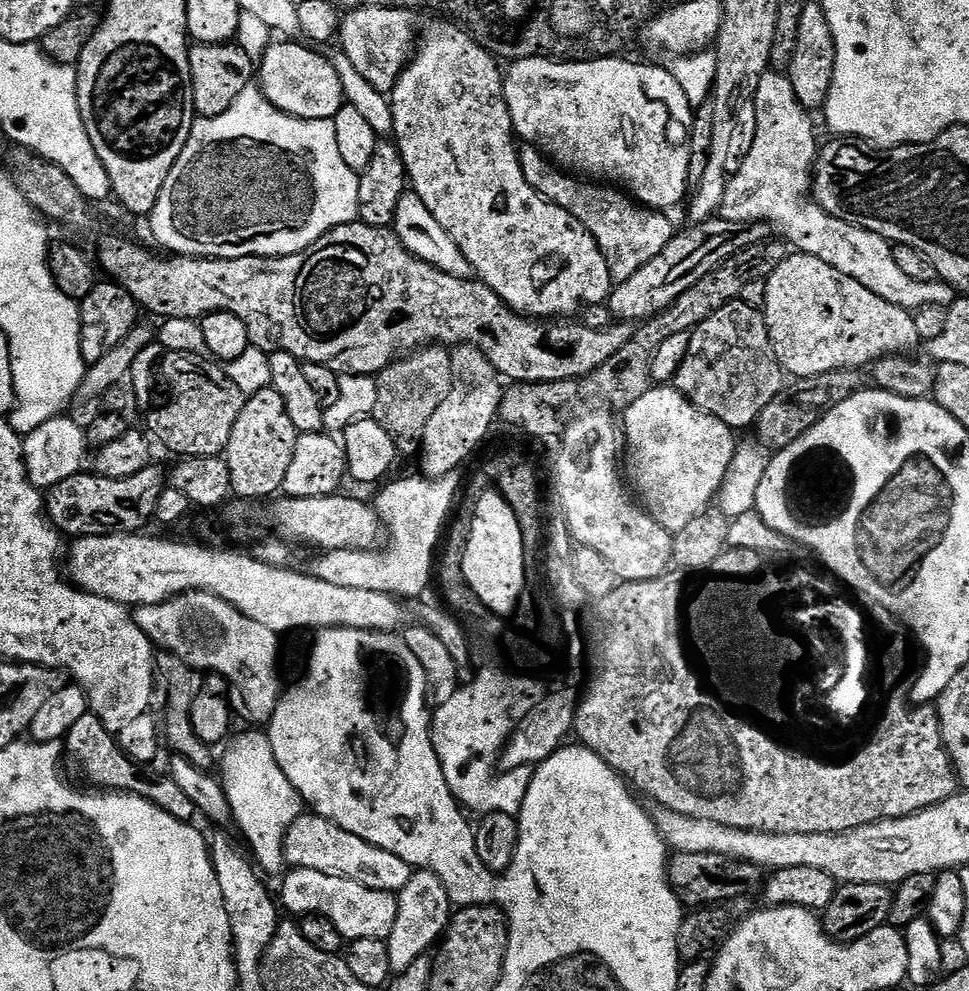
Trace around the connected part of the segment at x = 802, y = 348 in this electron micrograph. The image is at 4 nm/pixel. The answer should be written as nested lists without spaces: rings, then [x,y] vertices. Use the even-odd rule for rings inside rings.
[[[789,254],[768,276],[762,311],[774,354],[784,372],[793,372],[796,378],[843,368],[860,370],[883,356],[911,353],[911,348],[921,343],[913,313],[878,298],[862,282],[854,282],[813,256]]]

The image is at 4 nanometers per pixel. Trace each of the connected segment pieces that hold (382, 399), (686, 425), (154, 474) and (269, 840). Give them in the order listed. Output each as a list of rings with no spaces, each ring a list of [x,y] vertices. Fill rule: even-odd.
[[[429,346],[388,364],[386,370],[374,377],[378,390],[374,419],[390,434],[397,453],[412,456],[421,451],[426,422],[430,422],[434,410],[446,402],[446,394],[450,394],[451,361],[452,354],[447,347]]]
[[[673,386],[650,387],[634,406],[623,409],[622,416],[626,476],[630,484],[632,479],[634,492],[636,487],[639,503],[666,531],[681,532],[717,499],[736,453],[738,440],[732,437],[733,429],[692,404]]]
[[[155,466],[143,468],[130,478],[106,478],[81,470],[47,489],[46,515],[56,531],[68,538],[130,536],[147,529],[144,527],[155,517],[158,498],[165,487],[165,469],[163,472]]]
[[[260,730],[252,731],[256,732],[248,732],[236,741],[231,741],[233,744],[228,752],[228,780],[226,779],[228,805],[232,808],[234,824],[244,831],[249,844],[247,847],[253,853],[280,854],[283,853],[284,839],[290,826],[305,815],[306,805],[298,790],[294,790],[290,778],[282,774],[282,766],[278,766],[274,758],[267,735]]]

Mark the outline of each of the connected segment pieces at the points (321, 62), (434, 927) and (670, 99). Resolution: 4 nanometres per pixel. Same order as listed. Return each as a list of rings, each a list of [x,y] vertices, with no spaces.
[[[308,48],[298,49],[292,64],[288,60],[276,60],[275,51],[263,53],[261,60],[264,61],[258,64],[259,91],[277,110],[288,116],[297,116],[303,120],[336,120],[346,104],[342,82],[327,55],[320,53],[319,56],[311,52],[316,50]]]
[[[423,870],[413,871],[410,882],[406,882],[404,889],[398,893],[396,905],[398,914],[394,918],[394,930],[390,930],[387,942],[390,966],[393,973],[399,974],[419,956],[433,951],[434,945],[448,929],[448,922],[454,915],[454,905],[440,879],[434,873]]]
[[[535,56],[525,60],[511,61],[504,72],[504,93],[506,94],[506,106],[510,110],[510,118],[512,119],[512,130],[525,145],[539,148],[555,167],[563,168],[569,174],[587,178],[592,182],[607,182],[609,185],[619,186],[625,193],[631,194],[639,203],[647,207],[669,210],[668,208],[674,207],[680,199],[683,198],[684,200],[690,192],[688,167],[690,166],[690,154],[692,153],[690,133],[692,131],[694,107],[687,101],[681,81],[679,79],[675,80],[671,76],[673,73],[667,67],[664,69],[659,68],[656,64],[635,64],[632,60],[624,59],[567,61],[547,56]]]

